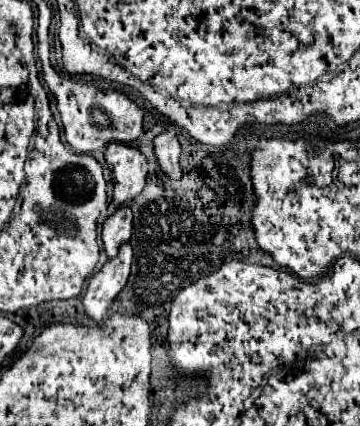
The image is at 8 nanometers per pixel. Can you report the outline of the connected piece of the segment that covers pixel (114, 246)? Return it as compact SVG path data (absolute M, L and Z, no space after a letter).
M120 207L102 225L102 243L108 259L114 259L114 255L118 255L120 245L128 243L130 235L132 235L132 211L128 207Z

